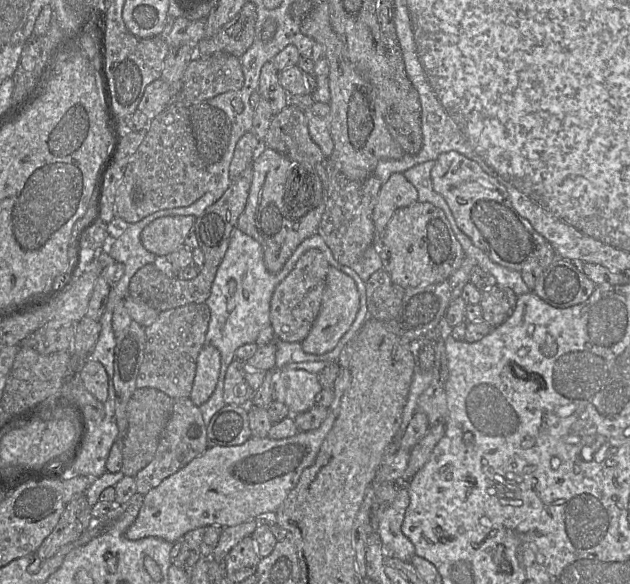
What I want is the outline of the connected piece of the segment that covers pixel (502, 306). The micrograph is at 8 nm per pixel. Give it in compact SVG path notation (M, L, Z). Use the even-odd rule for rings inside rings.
M494 284L482 290L481 306L483 321L493 328L502 325L513 313L517 302L517 295L508 287Z

